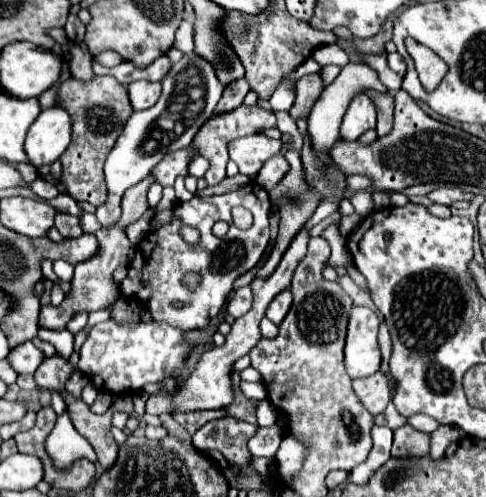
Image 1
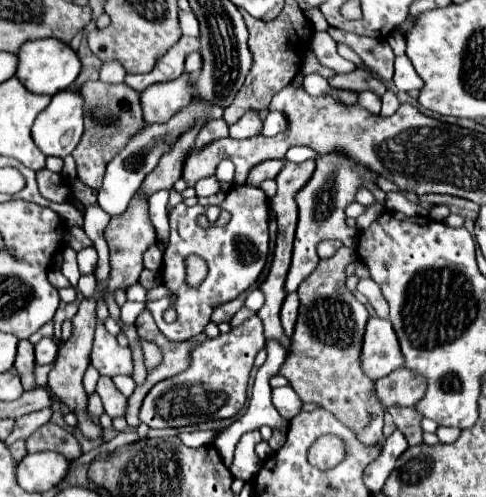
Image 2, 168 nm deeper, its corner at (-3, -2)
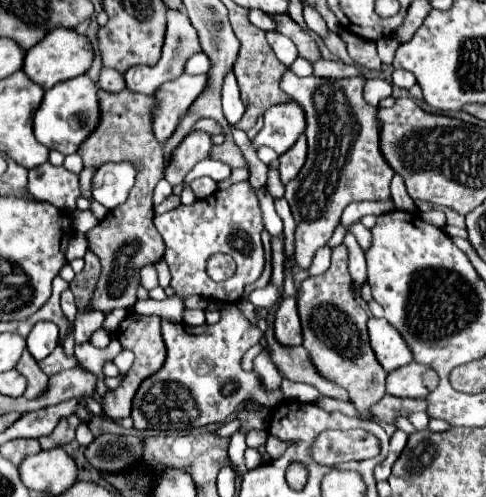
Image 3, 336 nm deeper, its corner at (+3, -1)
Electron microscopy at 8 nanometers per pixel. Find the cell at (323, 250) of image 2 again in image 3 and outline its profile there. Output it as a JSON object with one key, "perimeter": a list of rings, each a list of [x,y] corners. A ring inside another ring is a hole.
{"perimeter":[[[323,246],[323,248],[315,254],[315,260],[313,260],[309,272],[311,272],[313,276],[319,276],[319,274],[323,274],[323,272],[329,268],[329,262],[331,262],[331,250],[329,250],[329,246]]]}

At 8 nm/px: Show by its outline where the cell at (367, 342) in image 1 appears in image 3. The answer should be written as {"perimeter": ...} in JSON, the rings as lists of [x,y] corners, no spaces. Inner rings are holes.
{"perimeter":[[[369,318],[367,326],[377,360],[387,372],[413,362],[413,354],[405,344],[403,336],[385,318]]]}

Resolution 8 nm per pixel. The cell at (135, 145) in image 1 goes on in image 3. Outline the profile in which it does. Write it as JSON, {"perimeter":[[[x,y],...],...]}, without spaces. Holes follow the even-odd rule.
{"perimeter":[[[129,162],[103,164],[93,178],[93,200],[103,204],[107,210],[113,210],[127,200],[133,182],[135,170]]]}

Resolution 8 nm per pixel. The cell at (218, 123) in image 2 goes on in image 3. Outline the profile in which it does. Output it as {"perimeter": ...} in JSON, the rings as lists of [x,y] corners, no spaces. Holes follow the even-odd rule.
{"perimeter":[[[191,132],[173,150],[169,164],[165,166],[165,180],[169,184],[183,184],[187,172],[203,158],[209,156],[211,138],[205,132]]]}

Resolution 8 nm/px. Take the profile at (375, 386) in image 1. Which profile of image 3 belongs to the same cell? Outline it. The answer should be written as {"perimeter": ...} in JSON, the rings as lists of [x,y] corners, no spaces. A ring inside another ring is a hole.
{"perimeter":[[[411,362],[403,368],[389,372],[387,394],[399,398],[425,398],[437,386],[437,382],[439,378],[433,368],[419,362]]]}

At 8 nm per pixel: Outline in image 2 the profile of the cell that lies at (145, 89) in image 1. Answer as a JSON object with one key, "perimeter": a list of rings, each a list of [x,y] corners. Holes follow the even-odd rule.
{"perimeter":[[[181,75],[175,81],[167,81],[167,83],[155,83],[151,87],[147,87],[147,91],[139,93],[141,97],[141,109],[143,109],[143,117],[147,123],[165,123],[175,111],[179,111],[179,107],[187,105],[193,97],[193,85],[189,83],[189,75]]]}

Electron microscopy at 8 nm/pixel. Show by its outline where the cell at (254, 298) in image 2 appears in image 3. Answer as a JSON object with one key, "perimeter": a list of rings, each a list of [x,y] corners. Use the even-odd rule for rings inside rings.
{"perimeter":[[[267,284],[261,290],[253,290],[249,294],[249,300],[253,302],[255,308],[273,308],[281,300],[281,292],[279,292],[279,288],[275,284]]]}

